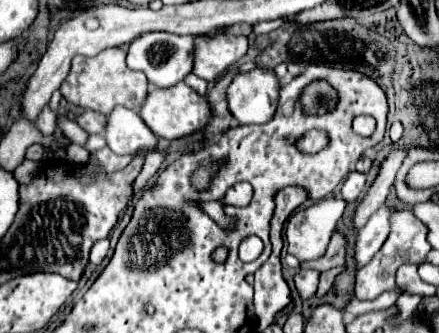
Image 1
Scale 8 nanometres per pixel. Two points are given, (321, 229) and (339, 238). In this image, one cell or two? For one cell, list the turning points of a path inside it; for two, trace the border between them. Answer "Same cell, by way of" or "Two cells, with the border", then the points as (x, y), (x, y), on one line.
Two cells, with the border (301, 264), (315, 261), (324, 256), (333, 232), (340, 227)

